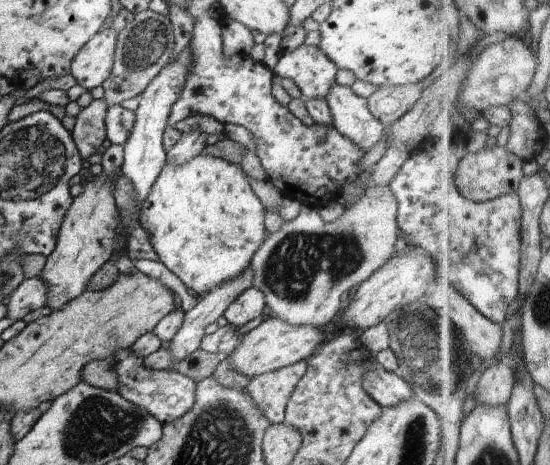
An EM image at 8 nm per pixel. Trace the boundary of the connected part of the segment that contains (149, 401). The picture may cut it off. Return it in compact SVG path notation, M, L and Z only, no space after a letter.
M132 347L117 350L113 356L109 356L106 359L113 363L113 368L115 368L115 374L117 374L117 380L119 380L117 392L126 401L131 401L135 406L145 408L162 425L167 422L175 422L187 410L193 408L196 383L187 375L183 375L174 369L151 370L151 368L144 366L143 359L143 356L135 354L135 350Z

